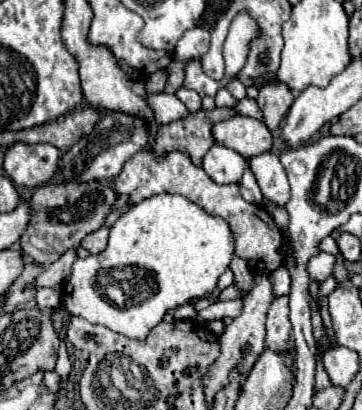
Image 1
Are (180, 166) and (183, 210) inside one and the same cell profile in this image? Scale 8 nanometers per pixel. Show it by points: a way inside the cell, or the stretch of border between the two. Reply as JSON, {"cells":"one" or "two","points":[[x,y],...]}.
{"cells":"two","points":[[132,205],[139,204],[158,194],[181,194],[190,202],[201,206],[208,214],[221,216],[226,220],[234,233],[235,255]]}

